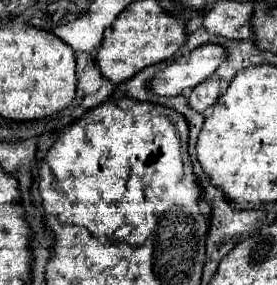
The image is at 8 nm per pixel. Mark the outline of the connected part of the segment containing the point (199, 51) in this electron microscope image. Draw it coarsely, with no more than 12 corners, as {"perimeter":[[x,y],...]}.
{"perimeter":[[196,47],[154,75],[150,89],[182,95],[212,77],[222,47]]}

